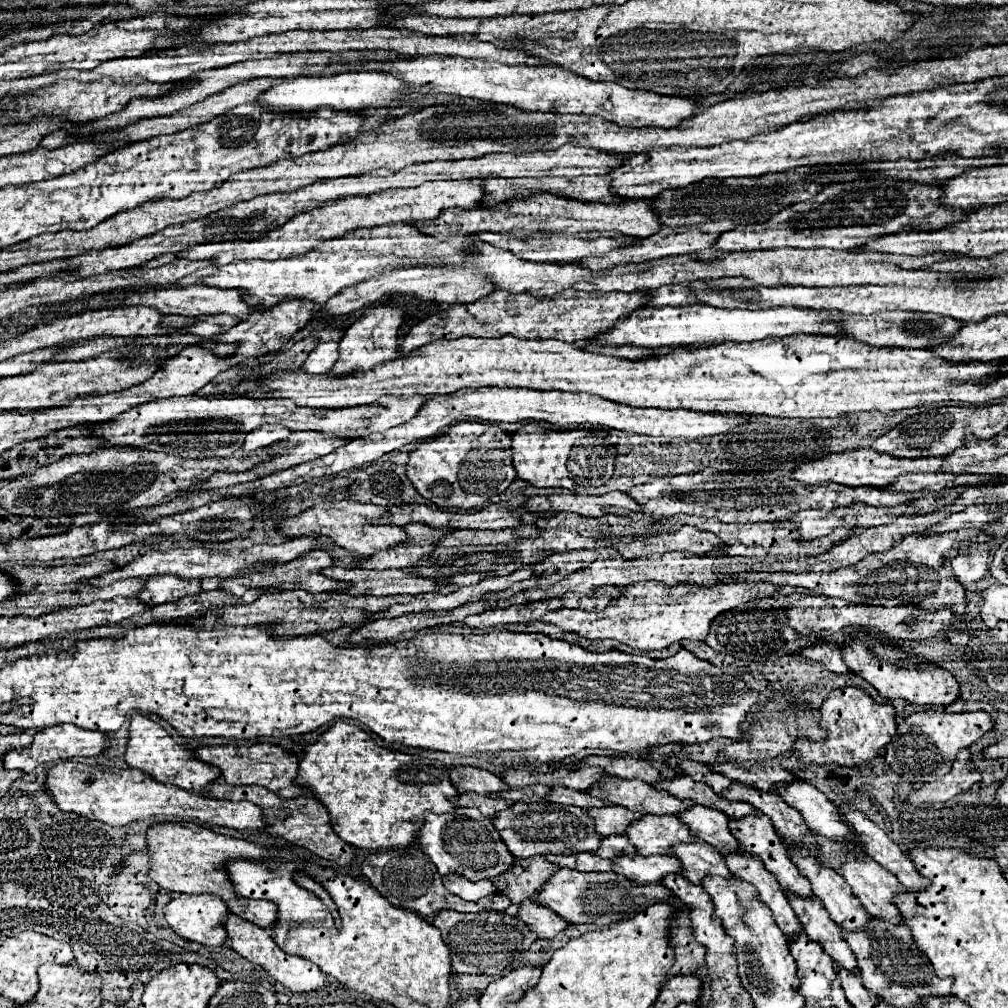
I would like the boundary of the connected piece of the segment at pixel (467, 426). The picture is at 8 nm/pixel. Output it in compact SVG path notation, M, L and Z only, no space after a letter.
M463 421L459 425L453 425L447 433L439 435L433 441L419 443L419 447L409 453L407 477L413 483L413 487L417 489L417 493L423 495L425 499L429 499L437 507L443 507L443 509L481 507L493 495L503 493L509 487L509 483L517 477L513 463L511 463L511 435L505 433L499 425L491 425L491 423Z

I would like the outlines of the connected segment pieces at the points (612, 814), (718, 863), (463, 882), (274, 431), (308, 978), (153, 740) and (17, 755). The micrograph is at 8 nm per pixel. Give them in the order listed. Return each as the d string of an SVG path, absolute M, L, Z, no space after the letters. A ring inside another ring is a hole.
M607 805L607 807L599 807L599 809L587 809L587 813L589 813L589 817L593 817L595 831L601 837L623 835L625 829L633 821L637 821L641 817L641 813L633 813L633 811L617 807L617 805Z
M689 841L689 843L679 843L675 845L673 853L675 859L681 863L681 873L687 877L691 883L701 883L705 875L721 875L721 877L731 877L725 857L721 853L715 853L711 845L703 841Z
M457 873L445 875L443 885L447 887L447 891L451 891L453 895L459 895L461 899L467 899L467 901L477 901L481 897L487 897L487 895L495 893L495 887L491 885L491 881L483 879L483 881L471 883L465 877L459 877Z
M263 425L251 433L247 433L247 439L245 439L245 445L243 445L243 451L255 451L255 449L261 449L261 447L269 447L273 443L279 443L279 441L285 441L289 437L289 429L283 427L283 425Z
M231 913L225 915L221 919L221 923L223 923L225 931L227 931L227 945L233 951L237 951L241 957L245 957L251 963L261 965L267 973L271 973L275 977L275 981L279 981L281 985L285 985L293 993L309 993L309 991L317 991L317 989L321 989L321 987L327 985L325 975L311 961L307 961L303 957L287 955L285 951L281 951L267 929L261 929L261 927L253 925L251 921L241 919L239 915L231 915Z
M135 713L135 717L131 717L125 761L129 767L141 769L143 773L147 773L149 777L153 777L159 783L175 785L175 787L181 787L187 791L201 791L205 785L219 779L219 775L221 775L219 769L215 769L213 765L207 765L207 763L191 757L181 745L177 745L173 741L173 737L159 723L155 723L153 719L149 719L141 713Z
M53 725L53 727L47 727L47 729L41 729L33 735L33 743L29 747L23 747L23 749L9 749L3 757L3 767L9 771L9 769L19 769L19 771L25 771L25 773L31 773L39 763L53 763L53 761L67 761L71 757L93 757L93 755L99 755L105 747L109 745L109 741L105 739L103 733L97 733L97 731L85 731L85 729L79 729L77 725Z

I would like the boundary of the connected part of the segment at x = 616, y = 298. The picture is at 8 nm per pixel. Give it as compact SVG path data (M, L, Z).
M567 289L555 297L531 297L529 293L503 293L493 291L491 295L475 301L475 303L455 303L451 307L441 309L439 313L429 315L411 327L409 335L401 345L401 353L411 353L425 343L437 339L457 339L457 337L505 337L513 335L519 339L539 339L551 337L565 343L575 343L583 339L595 337L595 333L603 333L615 327L619 317L633 313L635 309L645 305L645 295L651 291L633 291L633 293L575 293L575 289Z

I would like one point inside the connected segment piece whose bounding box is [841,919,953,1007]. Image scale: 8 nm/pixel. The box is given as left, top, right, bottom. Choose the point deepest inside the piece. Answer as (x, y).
(891, 966)

